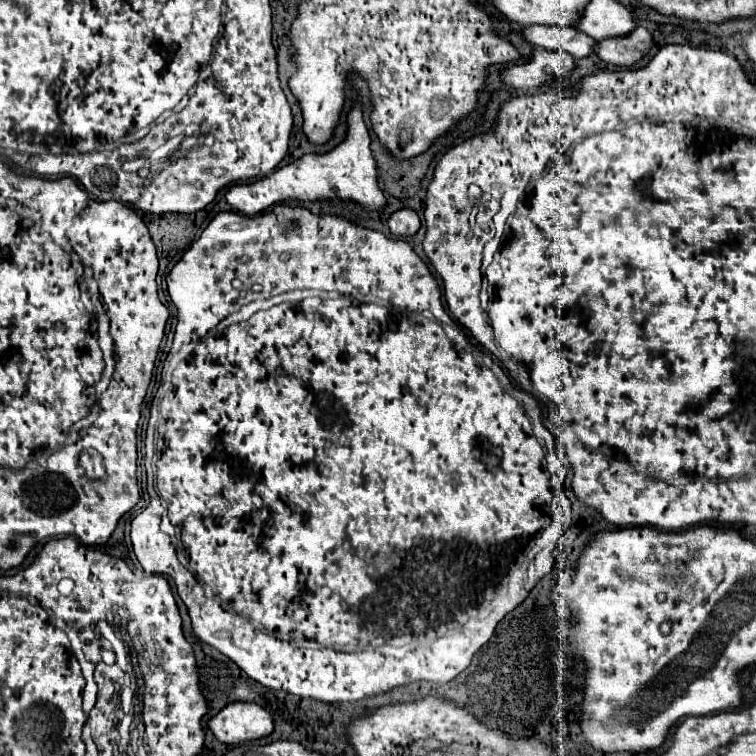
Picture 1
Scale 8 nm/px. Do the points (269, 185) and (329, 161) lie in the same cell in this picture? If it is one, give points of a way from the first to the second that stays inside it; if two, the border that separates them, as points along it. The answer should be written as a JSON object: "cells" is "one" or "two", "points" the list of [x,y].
{"cells":"one","points":[[283,181],[299,184],[317,164]]}

